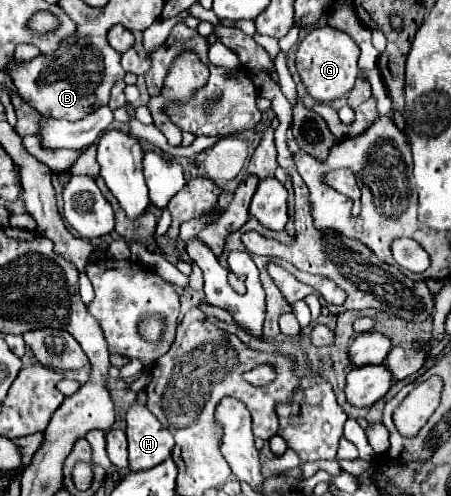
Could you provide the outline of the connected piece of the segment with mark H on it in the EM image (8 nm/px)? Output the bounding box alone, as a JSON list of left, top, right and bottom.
[126,403,174,471]

